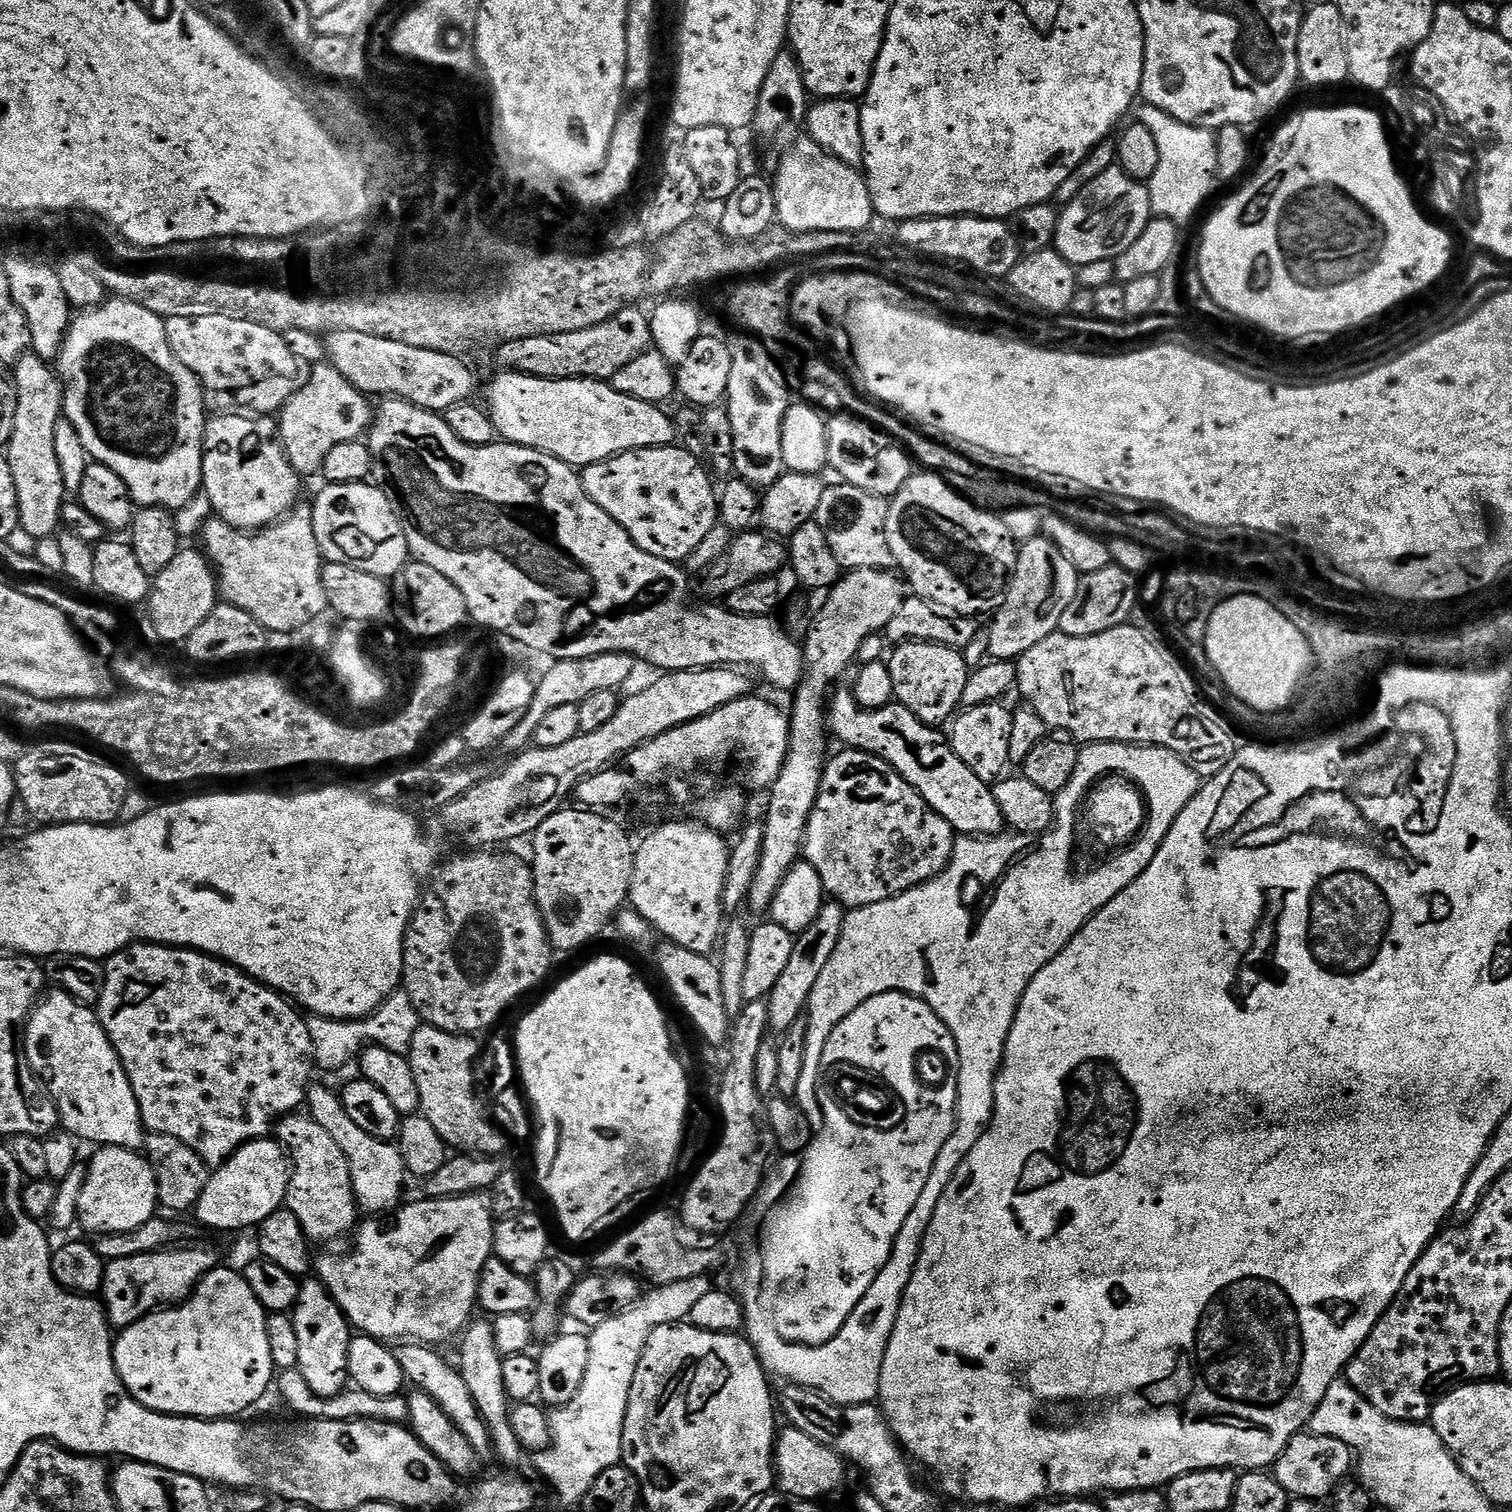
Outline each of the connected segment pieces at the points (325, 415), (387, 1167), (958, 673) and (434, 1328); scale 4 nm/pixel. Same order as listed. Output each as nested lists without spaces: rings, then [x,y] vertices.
[[[331,363],[317,364],[309,372],[312,373],[308,381],[297,387],[296,393],[278,413],[278,439],[284,445],[290,466],[301,478],[312,476],[315,472],[317,475],[323,469],[330,450],[342,446],[342,442],[361,439],[374,421],[373,401],[346,382]]]
[[[309,1087],[306,1093],[307,1111],[312,1120],[318,1122],[318,1126],[322,1126],[326,1130],[326,1134],[330,1134],[330,1138],[334,1138],[334,1142],[338,1142],[348,1163],[350,1182],[356,1195],[359,1211],[361,1213],[368,1212],[364,1214],[384,1214],[380,1212],[388,1211],[391,1213],[401,1203],[400,1195],[404,1192],[404,1180],[406,1181],[399,1147],[395,1143],[379,1140],[366,1134],[366,1130],[362,1130],[350,1118],[350,1114],[346,1114],[346,1106],[340,1101],[339,1095],[335,1091],[332,1093],[328,1088],[316,1087]]]
[[[908,640],[905,644],[895,645],[891,652],[886,663],[890,670],[890,682],[894,682],[895,699],[924,724],[947,725],[957,715],[970,675],[963,651],[949,644]]]
[[[484,1194],[445,1200],[423,1199],[413,1204],[405,1203],[395,1213],[396,1221],[392,1225],[383,1224],[380,1218],[365,1219],[368,1221],[365,1224],[363,1221],[355,1229],[356,1249],[353,1252],[346,1253],[344,1257],[324,1256],[321,1260],[319,1257],[315,1261],[315,1275],[330,1290],[349,1325],[357,1333],[375,1336],[381,1342],[423,1342],[429,1346],[440,1346],[436,1344],[463,1333],[473,1319],[472,1308],[474,1312],[477,1307],[480,1271],[494,1256],[491,1199]]]

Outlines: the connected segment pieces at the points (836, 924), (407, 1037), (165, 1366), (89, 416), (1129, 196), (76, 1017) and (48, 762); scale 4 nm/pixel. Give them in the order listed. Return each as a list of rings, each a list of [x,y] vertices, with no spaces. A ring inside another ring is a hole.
[[[825,902],[814,926],[796,936],[796,945],[794,954],[790,954],[790,963],[786,965],[786,970],[782,970],[774,990],[766,997],[770,1010],[768,1027],[773,1033],[782,1034],[790,1030],[790,1026],[794,1026],[794,1022],[805,1015],[814,985],[822,975],[826,962],[830,962],[830,954],[838,950],[838,938],[842,938],[845,915],[846,909],[843,904]]]
[[[403,990],[393,992],[371,1016],[365,1016],[363,1020],[331,1020],[309,1015],[307,1022],[310,1042],[314,1042],[316,1068],[324,1072],[336,1072],[346,1067],[351,1060],[353,1063],[369,1046],[407,1053],[422,1023],[418,1010],[414,1010],[414,1002],[410,1002],[408,993]]]
[[[217,1266],[213,1272],[206,1273],[187,1300],[175,1306],[165,1307],[163,1310],[151,1312],[149,1316],[134,1322],[115,1337],[112,1353],[114,1354],[114,1362],[116,1363],[120,1380],[124,1384],[124,1389],[139,1404],[146,1406],[152,1412],[164,1412],[167,1416],[195,1416],[198,1420],[236,1418],[241,1415],[239,1412],[244,1412],[247,1408],[254,1407],[267,1394],[268,1388],[270,1392],[270,1389],[273,1387],[274,1369],[272,1359],[270,1358],[270,1342],[266,1338],[266,1322],[268,1321],[266,1310],[258,1302],[254,1290],[250,1290],[243,1271],[236,1269],[235,1272],[232,1268],[224,1267]]]
[[[119,298],[105,299],[98,307],[81,311],[68,327],[68,337],[58,357],[58,375],[64,389],[63,419],[78,430],[89,457],[97,464],[110,466],[126,482],[133,505],[187,508],[204,482],[206,405],[200,380],[170,350],[162,317],[146,310],[146,306]]]
[[[1114,166],[1106,174],[1098,174],[1074,202],[1063,205],[1054,247],[1074,266],[1115,260],[1138,242],[1138,234],[1146,230],[1153,216],[1147,187]]]
[[[49,991],[28,1017],[28,1027],[24,1030],[24,1053],[28,1056],[33,1072],[50,1085],[50,1095],[60,1112],[60,1123],[73,1136],[81,1141],[89,1140],[92,1146],[133,1150],[145,1147],[146,1129],[144,1119],[140,1117],[138,1098],[134,1098],[130,1078],[100,1024],[99,1015],[89,1005],[79,1004],[65,992]]]
[[[48,740],[45,744],[25,747],[14,765],[16,794],[26,802],[33,821],[40,826],[58,824],[102,824],[112,826],[121,819],[123,803],[130,791],[128,776],[120,768],[71,752],[64,744]]]

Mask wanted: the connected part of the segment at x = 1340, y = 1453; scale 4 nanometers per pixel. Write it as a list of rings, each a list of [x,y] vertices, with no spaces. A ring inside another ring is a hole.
[[[1311,1430],[1300,1432],[1280,1452],[1274,1463],[1274,1477],[1289,1497],[1323,1501],[1337,1484],[1349,1479],[1354,1468],[1354,1453],[1346,1442],[1333,1436],[1318,1436]]]

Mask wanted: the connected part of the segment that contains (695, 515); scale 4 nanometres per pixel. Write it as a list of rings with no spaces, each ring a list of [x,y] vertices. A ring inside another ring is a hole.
[[[680,447],[623,452],[609,460],[590,464],[582,472],[586,494],[595,504],[602,506],[602,510],[606,510],[614,522],[624,527],[626,534],[630,534],[637,546],[646,550],[646,554],[654,554],[673,562],[687,561],[696,548],[702,545],[710,530],[718,524],[718,492],[715,487],[712,489],[713,477],[703,463],[700,465],[686,449]]]

